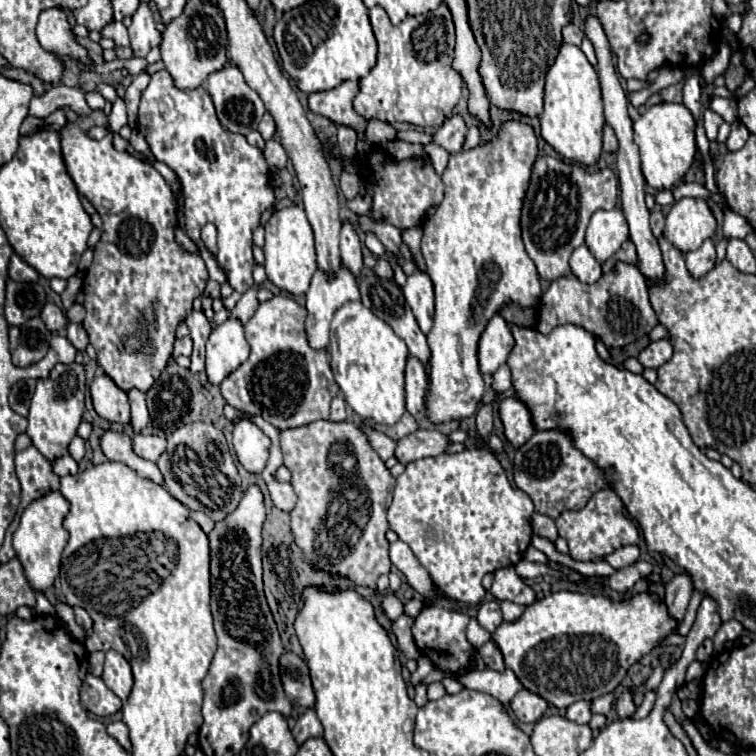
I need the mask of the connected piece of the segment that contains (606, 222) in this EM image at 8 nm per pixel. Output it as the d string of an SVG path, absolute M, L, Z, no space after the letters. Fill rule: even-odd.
M621 208L599 210L589 220L585 246L599 262L605 262L621 248L621 244L627 238L629 238L629 226Z

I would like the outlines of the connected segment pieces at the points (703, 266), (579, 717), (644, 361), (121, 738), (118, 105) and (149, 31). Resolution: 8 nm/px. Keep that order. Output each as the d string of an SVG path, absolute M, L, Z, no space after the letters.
M709 238L701 244L701 248L687 252L685 264L687 264L687 270L691 272L691 276L695 276L695 278L705 276L715 266L715 244L713 244L713 240Z
M581 700L579 704L571 704L565 712L565 716L573 722L579 722L579 724L587 724L591 720L591 702L587 700Z
M657 340L657 342L651 342L645 350L641 350L637 360L641 362L643 368L657 370L667 360L671 360L671 356L673 356L673 346L669 344L669 340Z
M111 722L107 726L107 732L123 746L123 748L129 748L129 732L127 732L127 726L123 722Z
M117 98L117 102L113 104L113 110L109 114L109 126L111 126L111 132L119 132L121 126L127 124L127 108L125 108L125 102L123 98Z
M141 4L133 14L133 22L129 26L129 40L131 40L133 56L141 56L141 58L145 58L153 46L159 46L161 34L155 28L155 22L147 4Z

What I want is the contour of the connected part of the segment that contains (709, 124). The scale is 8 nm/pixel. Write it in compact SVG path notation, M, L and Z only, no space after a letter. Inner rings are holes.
M705 108L703 112L703 126L705 126L705 134L709 140L715 140L717 138L717 128L723 124L723 118L713 112L711 108Z

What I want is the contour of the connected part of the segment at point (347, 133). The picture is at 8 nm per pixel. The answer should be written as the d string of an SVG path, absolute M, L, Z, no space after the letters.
M339 126L337 132L337 145L339 147L340 154L343 157L356 156L356 140L357 134L355 130L347 126Z

